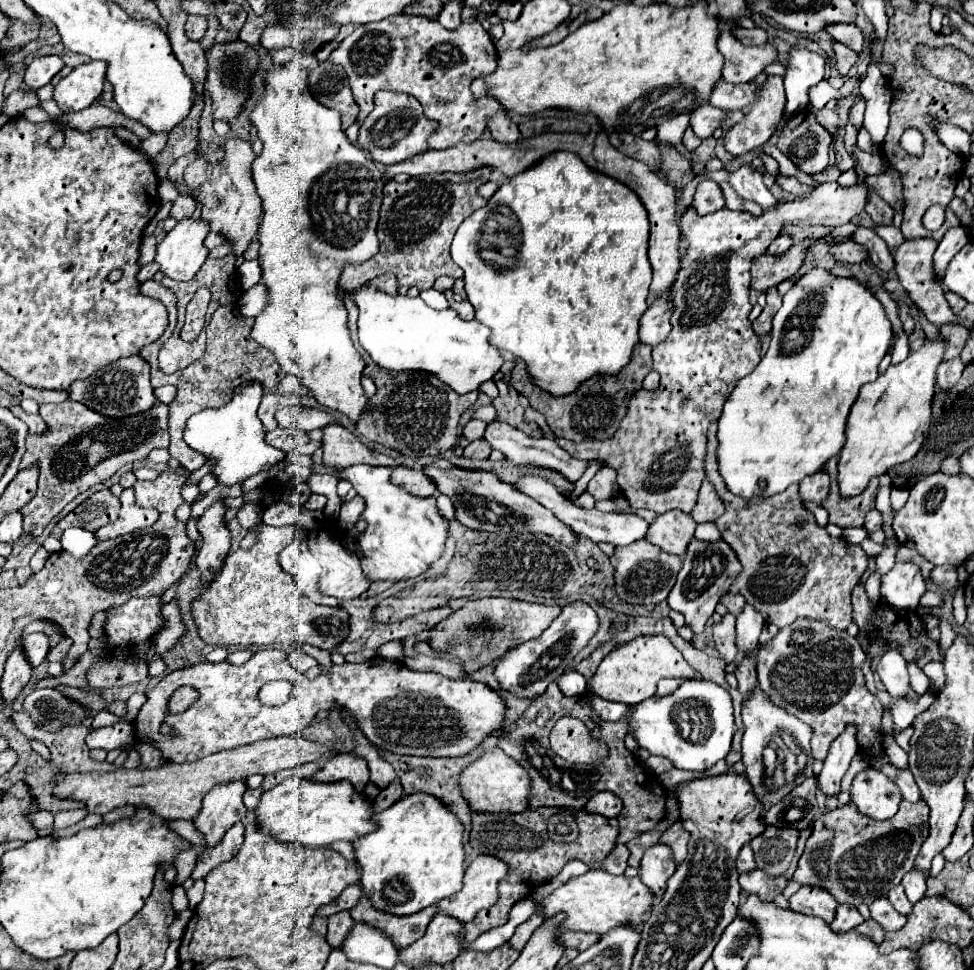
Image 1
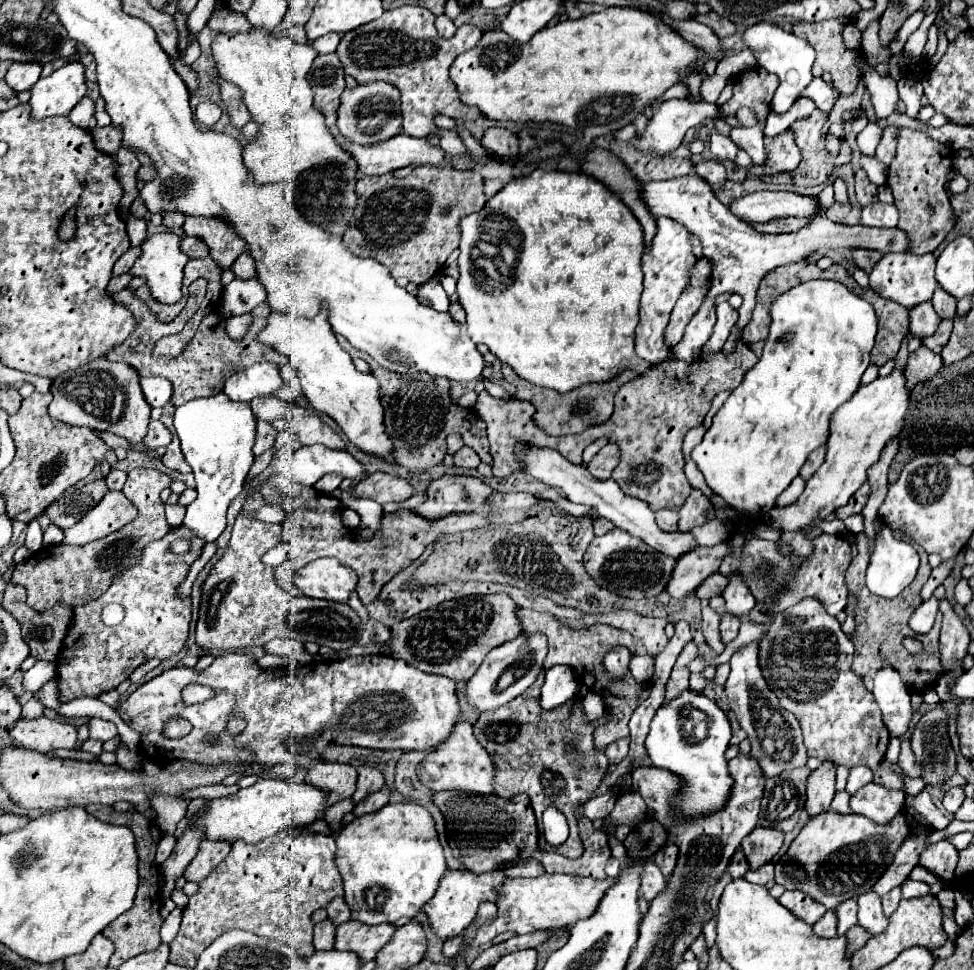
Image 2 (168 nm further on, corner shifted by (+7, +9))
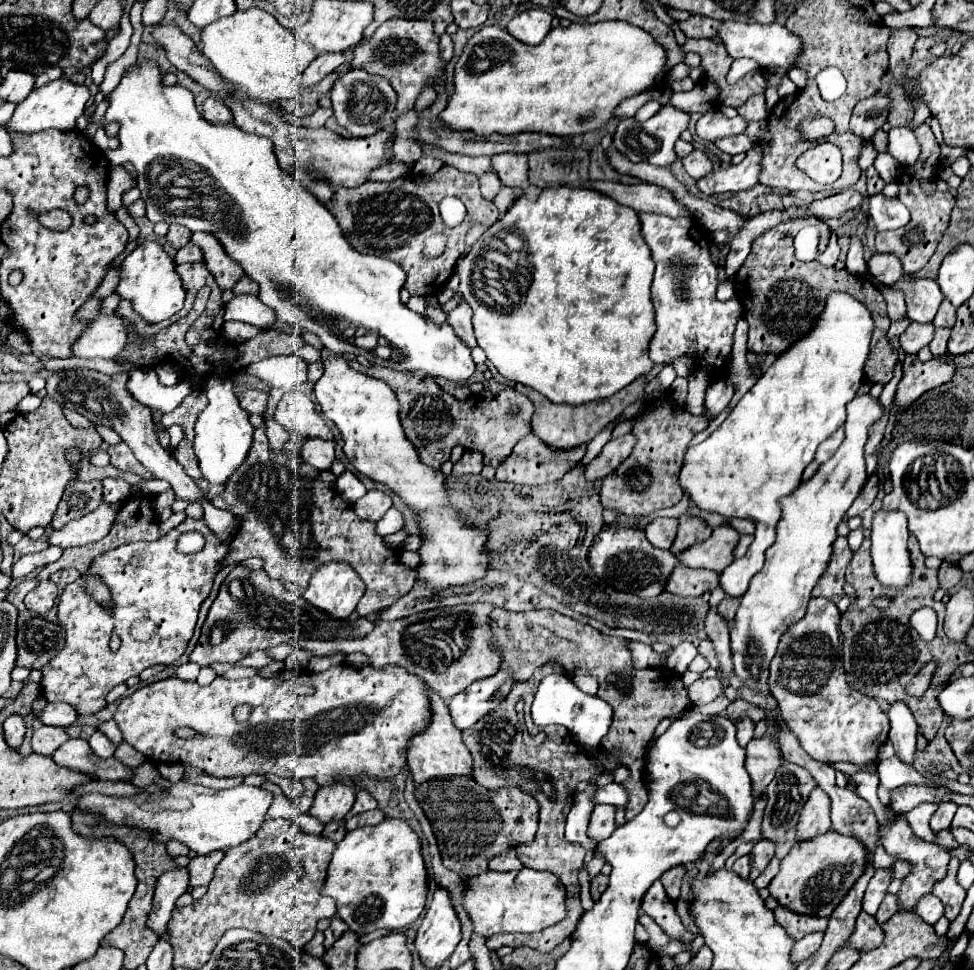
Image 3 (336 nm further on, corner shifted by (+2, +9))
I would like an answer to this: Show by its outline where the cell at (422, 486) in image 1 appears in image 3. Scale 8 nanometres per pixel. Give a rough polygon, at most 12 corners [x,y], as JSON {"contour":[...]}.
{"contour":[[380,490],[366,492],[352,510],[360,520],[378,522],[392,500]]}

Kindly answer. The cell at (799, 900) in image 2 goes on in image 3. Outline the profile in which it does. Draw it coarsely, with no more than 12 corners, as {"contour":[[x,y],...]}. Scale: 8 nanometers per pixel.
{"contour":[[776,908],[774,918],[794,940],[824,932],[826,922]]}

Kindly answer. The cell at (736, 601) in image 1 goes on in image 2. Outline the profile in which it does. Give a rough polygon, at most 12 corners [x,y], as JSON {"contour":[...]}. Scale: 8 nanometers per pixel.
{"contour":[[719,572],[709,576],[701,588],[697,588],[699,598],[721,596],[727,578]]}

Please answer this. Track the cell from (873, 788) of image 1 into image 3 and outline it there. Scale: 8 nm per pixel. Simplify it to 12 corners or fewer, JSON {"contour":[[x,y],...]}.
{"contour":[[894,816],[878,830],[886,854],[912,870],[898,890],[900,910],[946,878],[950,852],[916,838]]}

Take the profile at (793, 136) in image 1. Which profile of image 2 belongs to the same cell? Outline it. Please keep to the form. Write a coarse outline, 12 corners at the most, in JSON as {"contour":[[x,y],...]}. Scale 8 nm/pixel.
{"contour":[[793,130],[765,136],[765,174],[795,170],[801,150]]}

